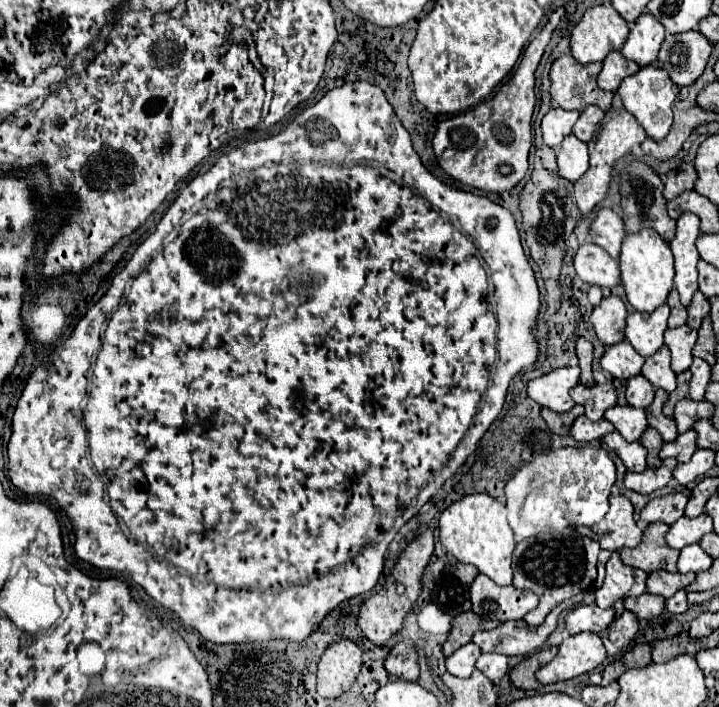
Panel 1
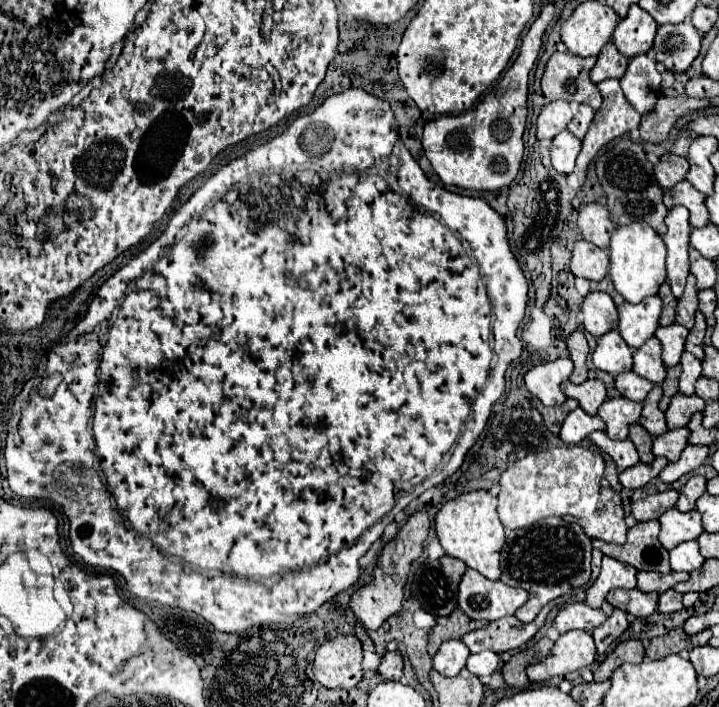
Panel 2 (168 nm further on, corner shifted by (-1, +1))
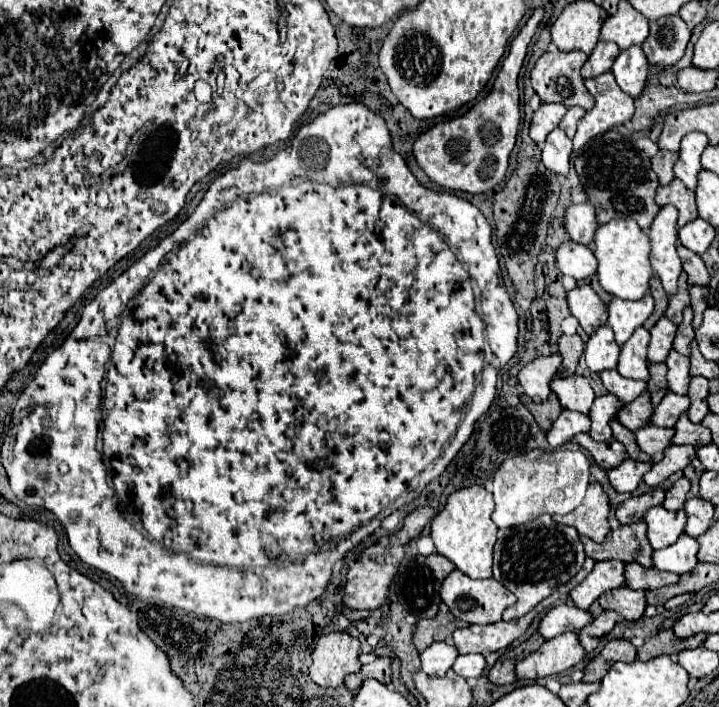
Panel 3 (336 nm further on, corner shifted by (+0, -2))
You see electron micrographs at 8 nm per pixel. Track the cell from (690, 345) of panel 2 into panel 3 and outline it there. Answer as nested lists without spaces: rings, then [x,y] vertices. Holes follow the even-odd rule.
[[[687,307],[683,311],[683,323],[677,327],[677,335],[675,335],[675,341],[673,341],[673,349],[679,351],[681,355],[689,355],[691,349],[689,349],[689,343],[695,339],[695,329],[693,329],[693,311],[691,307]]]

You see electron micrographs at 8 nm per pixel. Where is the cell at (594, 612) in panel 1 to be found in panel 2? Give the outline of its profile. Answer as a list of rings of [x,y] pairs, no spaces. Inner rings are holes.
[[[574,602],[574,604],[568,604],[558,610],[558,614],[552,622],[552,628],[556,628],[560,634],[574,630],[574,628],[590,634],[594,628],[604,624],[604,620],[606,620],[606,614],[602,610],[588,608],[584,602]]]

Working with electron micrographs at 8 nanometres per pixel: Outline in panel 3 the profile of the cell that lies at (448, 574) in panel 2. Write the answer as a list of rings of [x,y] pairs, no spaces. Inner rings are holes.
[[[433,553],[429,557],[407,557],[401,567],[399,567],[399,573],[395,577],[395,589],[397,589],[397,597],[399,597],[399,603],[409,611],[413,613],[417,619],[427,619],[427,617],[435,617],[439,613],[439,605],[441,605],[441,597],[439,597],[439,587],[443,583],[443,579],[455,569],[455,565],[445,559],[443,555],[439,553]]]

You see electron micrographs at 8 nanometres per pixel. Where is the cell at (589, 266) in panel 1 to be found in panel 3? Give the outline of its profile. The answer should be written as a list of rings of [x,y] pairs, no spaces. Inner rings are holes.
[[[573,241],[563,243],[557,249],[555,257],[557,257],[557,267],[563,275],[575,277],[577,281],[595,275],[597,259],[595,259],[595,253],[587,245],[579,245]]]

